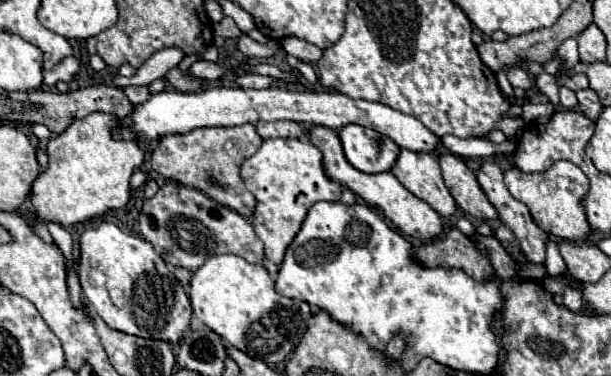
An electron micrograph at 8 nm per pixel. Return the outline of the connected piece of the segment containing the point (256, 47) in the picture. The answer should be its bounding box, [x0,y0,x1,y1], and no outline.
[236,34,276,58]

